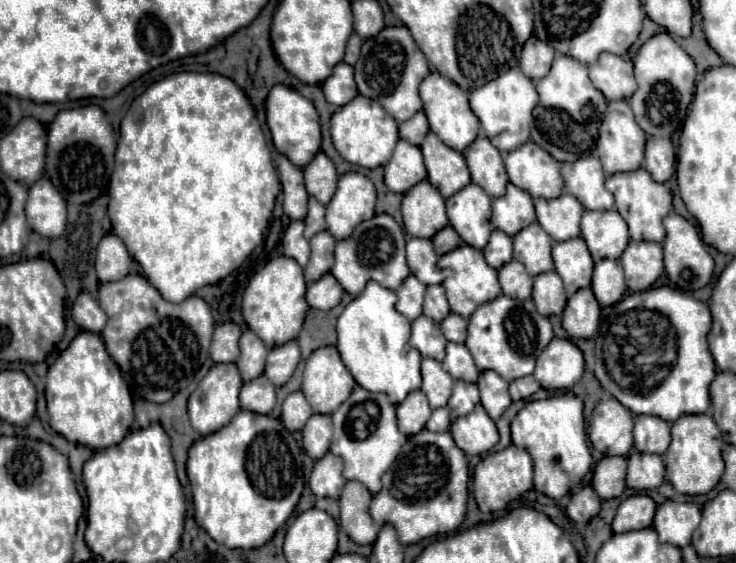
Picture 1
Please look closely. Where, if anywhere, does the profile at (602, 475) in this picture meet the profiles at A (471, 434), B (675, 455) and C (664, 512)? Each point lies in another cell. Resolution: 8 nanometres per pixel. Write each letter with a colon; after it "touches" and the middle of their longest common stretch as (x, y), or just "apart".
A: apart
B: apart
C: apart

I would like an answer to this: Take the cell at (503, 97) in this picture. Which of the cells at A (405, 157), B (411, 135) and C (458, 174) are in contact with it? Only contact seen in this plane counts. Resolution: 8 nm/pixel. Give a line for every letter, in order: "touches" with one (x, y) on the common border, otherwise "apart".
A: apart
B: apart
C: apart

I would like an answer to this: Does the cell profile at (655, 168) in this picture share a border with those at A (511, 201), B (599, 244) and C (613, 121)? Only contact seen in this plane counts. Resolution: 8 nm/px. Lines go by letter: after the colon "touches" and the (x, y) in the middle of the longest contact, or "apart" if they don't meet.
A: apart
B: apart
C: touches (644, 151)

